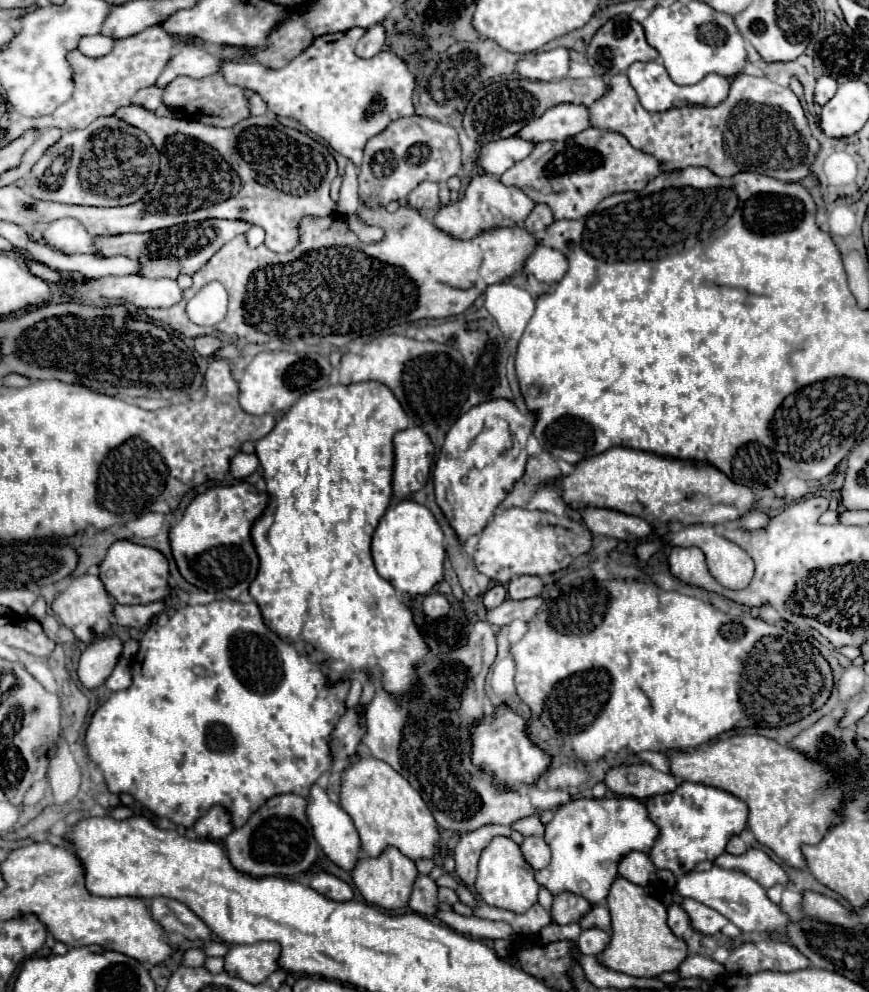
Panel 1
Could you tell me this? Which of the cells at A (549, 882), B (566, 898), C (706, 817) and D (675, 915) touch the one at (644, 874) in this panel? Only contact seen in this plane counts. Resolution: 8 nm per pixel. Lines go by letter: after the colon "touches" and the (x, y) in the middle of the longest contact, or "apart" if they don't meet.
A: touches (628, 853)
B: apart
C: touches (652, 862)
D: apart

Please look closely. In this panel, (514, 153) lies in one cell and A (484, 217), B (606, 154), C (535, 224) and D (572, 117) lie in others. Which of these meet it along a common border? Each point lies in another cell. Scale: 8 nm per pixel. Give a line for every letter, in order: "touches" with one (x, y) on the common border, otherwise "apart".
A: touches (490, 174)
B: touches (518, 161)
C: apart
D: touches (526, 138)

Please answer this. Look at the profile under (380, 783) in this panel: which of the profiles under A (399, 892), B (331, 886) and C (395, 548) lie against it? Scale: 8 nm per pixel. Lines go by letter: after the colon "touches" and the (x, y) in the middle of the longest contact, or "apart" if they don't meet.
A: touches (384, 849)
B: apart
C: apart

